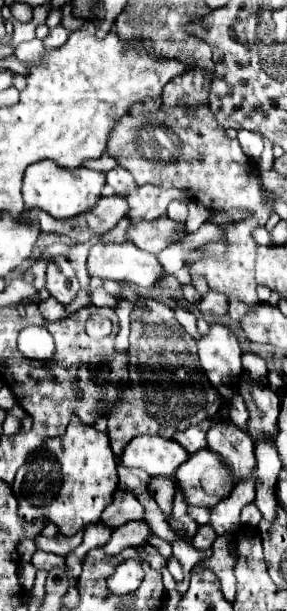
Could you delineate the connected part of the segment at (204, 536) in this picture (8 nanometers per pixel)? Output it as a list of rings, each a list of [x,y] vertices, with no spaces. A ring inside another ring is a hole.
[[[203,524],[203,526],[199,526],[197,534],[193,536],[193,546],[195,546],[197,550],[209,550],[209,548],[213,546],[215,538],[217,538],[215,530],[213,530],[209,524]]]

